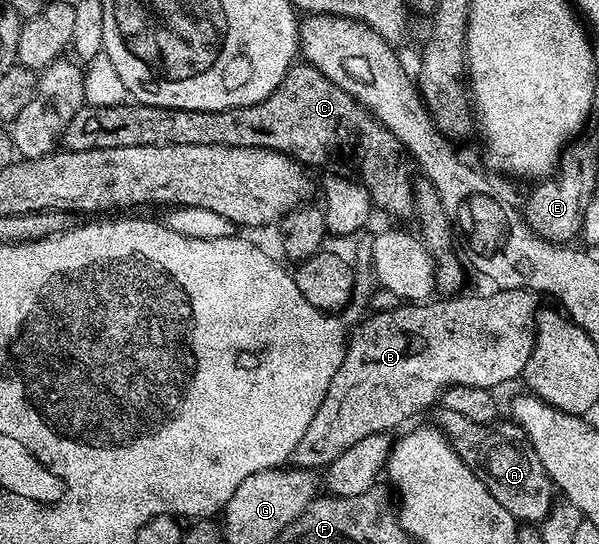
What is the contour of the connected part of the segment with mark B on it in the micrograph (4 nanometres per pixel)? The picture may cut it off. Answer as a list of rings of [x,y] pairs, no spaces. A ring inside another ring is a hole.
[[[524,288],[521,290],[491,290],[488,296],[459,295],[463,294],[448,295],[451,296],[448,300],[435,300],[436,298],[431,298],[426,302],[403,302],[387,311],[376,311],[374,314],[371,314],[371,317],[358,330],[356,336],[350,339],[342,364],[333,376],[333,380],[326,390],[325,398],[322,399],[321,406],[317,408],[317,412],[313,416],[312,421],[309,422],[309,427],[305,434],[299,436],[297,444],[292,449],[292,461],[296,467],[304,470],[324,469],[337,456],[343,454],[350,446],[354,446],[356,442],[360,442],[366,436],[377,434],[378,432],[390,433],[392,431],[391,428],[397,427],[402,420],[407,420],[410,416],[415,416],[418,412],[425,411],[427,407],[430,409],[440,399],[441,393],[453,386],[477,386],[478,388],[499,390],[502,384],[507,384],[510,380],[515,379],[518,381],[522,377],[525,366],[533,354],[535,333],[537,331],[537,313],[540,311],[540,297],[536,293],[526,292]]]

